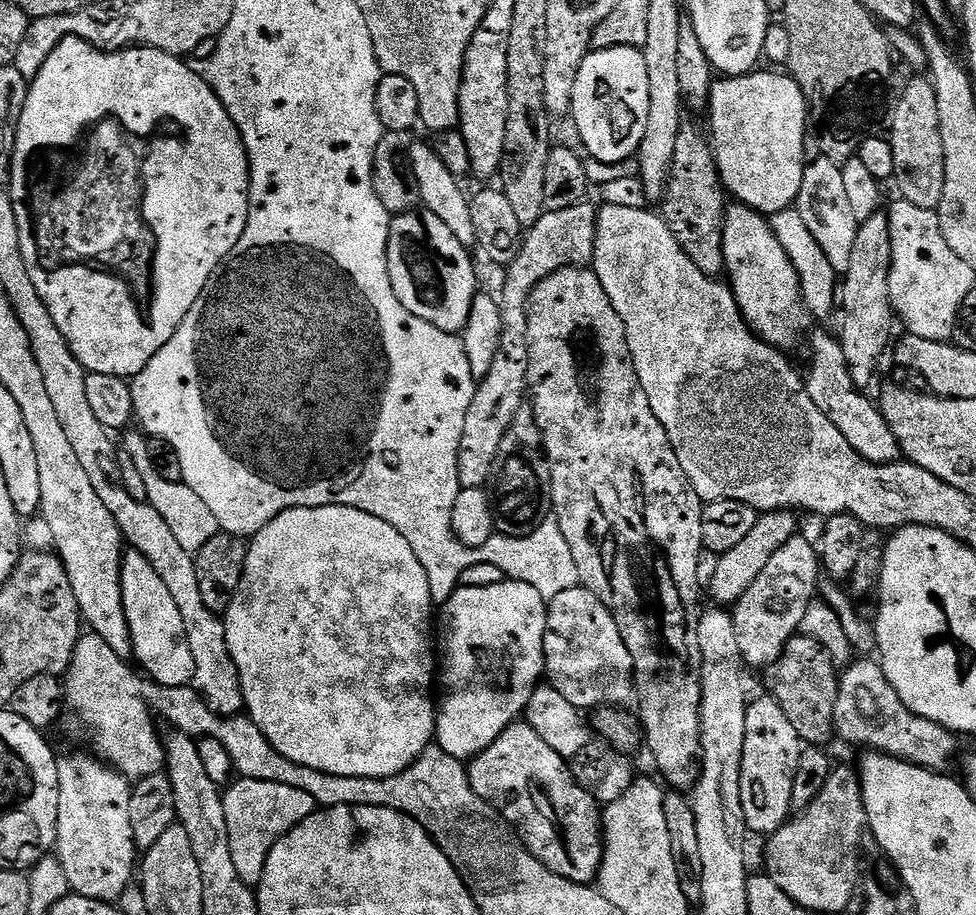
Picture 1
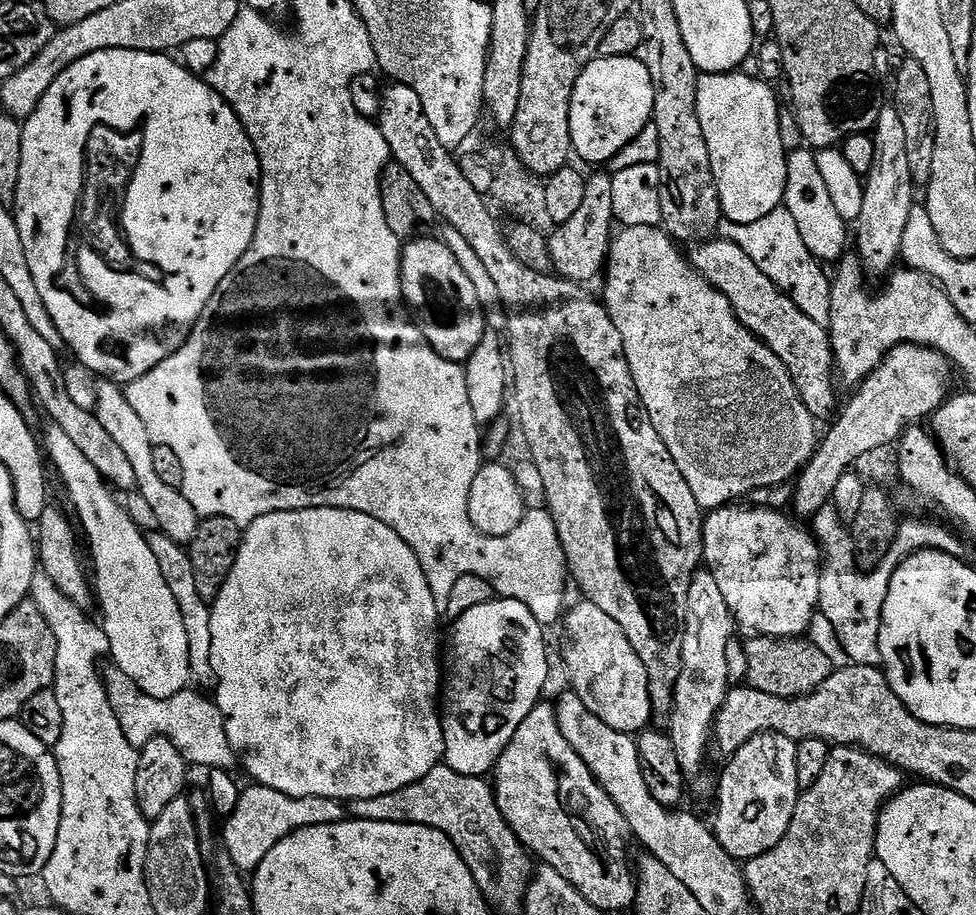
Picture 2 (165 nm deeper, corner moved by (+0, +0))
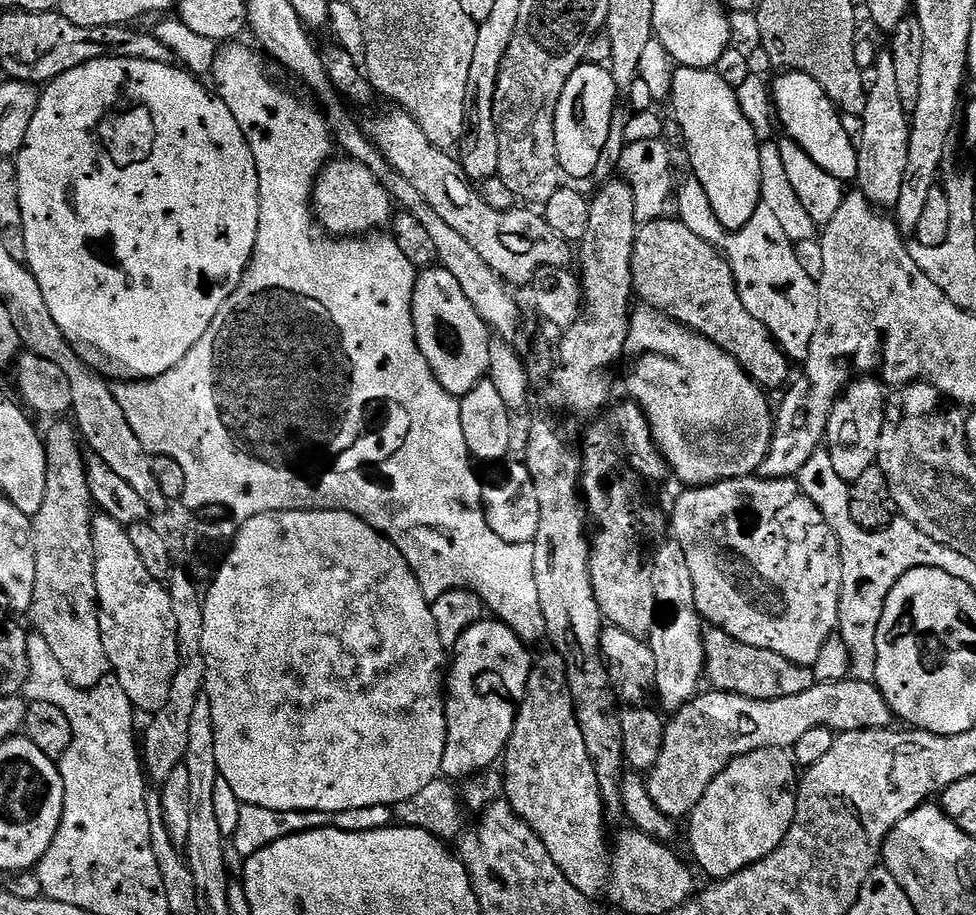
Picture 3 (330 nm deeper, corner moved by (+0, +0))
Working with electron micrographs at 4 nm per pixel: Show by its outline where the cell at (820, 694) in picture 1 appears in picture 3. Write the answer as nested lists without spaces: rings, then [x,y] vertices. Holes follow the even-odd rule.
[[[711,626],[704,630],[704,674],[715,691],[738,694],[742,698],[773,700],[803,694],[818,683],[811,668],[790,662],[774,650],[762,650],[758,646],[746,646],[738,638],[730,638],[721,628]]]

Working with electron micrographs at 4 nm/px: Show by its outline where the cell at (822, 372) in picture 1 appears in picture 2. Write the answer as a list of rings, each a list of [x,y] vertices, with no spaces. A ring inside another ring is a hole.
[[[727,238],[719,239],[707,239],[703,243],[697,243],[691,249],[693,250],[690,252],[692,267],[702,278],[706,278],[706,282],[710,282],[710,286],[717,288],[728,299],[734,314],[742,322],[742,326],[746,326],[746,330],[753,332],[766,347],[778,356],[782,366],[786,366],[802,402],[812,411],[812,415],[817,418],[828,415],[831,417],[837,411],[838,403],[836,404],[836,388],[832,385],[834,361],[829,329],[825,325],[814,322],[806,314],[802,314],[802,310],[798,310],[796,303],[781,288],[774,286],[774,282],[770,282],[770,278],[766,278],[766,274],[762,274],[762,270],[758,270],[758,266],[754,266],[750,254],[746,254],[746,250],[742,250],[742,246],[730,242]]]

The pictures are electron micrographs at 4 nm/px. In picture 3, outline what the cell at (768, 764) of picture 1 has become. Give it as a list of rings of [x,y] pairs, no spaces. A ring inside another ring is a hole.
[[[763,748],[745,756],[734,758],[706,790],[702,802],[694,806],[687,817],[688,844],[692,847],[695,867],[712,876],[713,881],[724,880],[748,865],[766,858],[786,838],[796,817],[796,789],[798,787],[798,765],[783,748]]]

